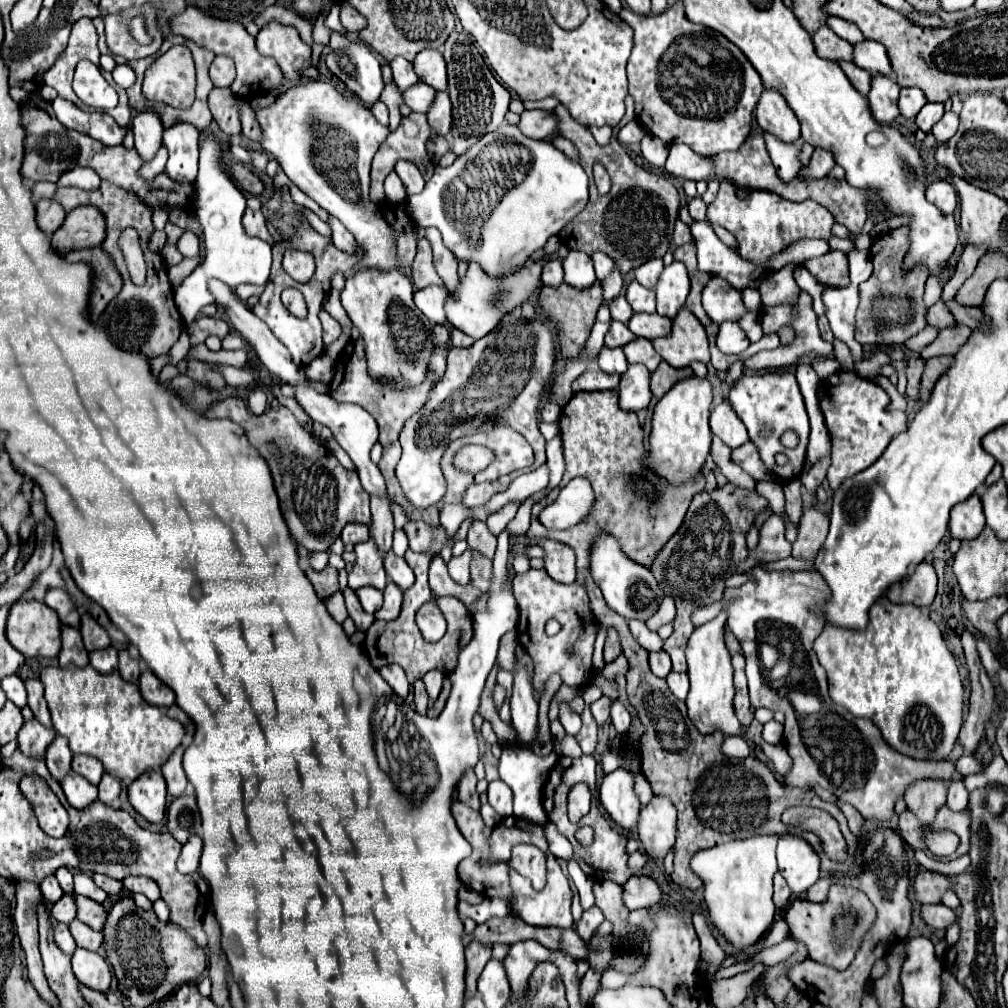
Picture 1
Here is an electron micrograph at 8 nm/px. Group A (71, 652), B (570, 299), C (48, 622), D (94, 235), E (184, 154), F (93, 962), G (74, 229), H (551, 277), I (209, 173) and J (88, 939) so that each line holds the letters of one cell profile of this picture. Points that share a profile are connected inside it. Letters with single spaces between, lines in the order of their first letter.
A
B
C
D G
E
F
H
I
J

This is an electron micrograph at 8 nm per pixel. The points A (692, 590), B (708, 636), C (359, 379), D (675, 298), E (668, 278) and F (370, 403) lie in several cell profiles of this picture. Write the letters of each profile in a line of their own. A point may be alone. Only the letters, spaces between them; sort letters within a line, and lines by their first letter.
A
B
C F
D E

